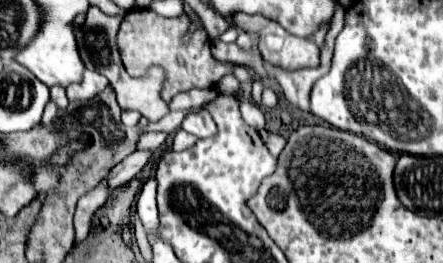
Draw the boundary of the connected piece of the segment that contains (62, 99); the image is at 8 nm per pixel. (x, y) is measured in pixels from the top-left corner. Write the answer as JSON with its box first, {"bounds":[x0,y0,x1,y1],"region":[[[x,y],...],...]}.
{"bounds":[50,86,68,108],"region":[[[52,86],[50,88],[50,100],[58,106],[58,108],[66,108],[68,106],[68,96],[66,90],[62,86]]]}

